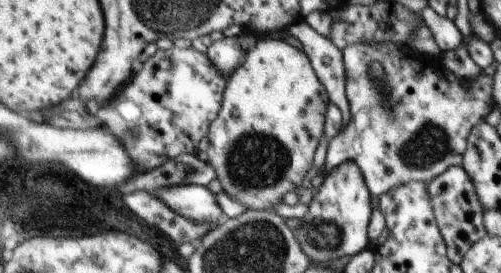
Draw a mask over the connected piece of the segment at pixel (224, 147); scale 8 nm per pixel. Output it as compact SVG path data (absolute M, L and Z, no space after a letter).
M267 35L262 36L260 40L255 39L245 52L243 61L233 70L233 74L229 78L221 114L218 115L218 118L211 125L208 136L210 140L210 146L207 150L208 162L216 169L218 180L220 184L222 184L224 192L230 197L234 197L240 204L243 204L246 210L262 210L267 209L268 206L272 206L272 204L278 204L280 198L282 198L286 192L294 190L294 188L302 182L302 178L304 178L304 174L308 172L308 168L312 166L312 154L314 154L314 150L316 150L318 138L322 136L322 120L325 120L325 116L322 116L322 112L326 110L326 102L328 102L326 90L324 90L324 86L318 82L318 77L315 75L315 72L312 72L308 57L305 54L302 54L300 50L296 50L295 47L292 48L292 46L288 46L288 43L270 39Z

